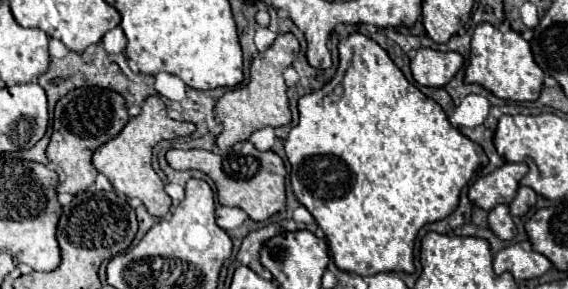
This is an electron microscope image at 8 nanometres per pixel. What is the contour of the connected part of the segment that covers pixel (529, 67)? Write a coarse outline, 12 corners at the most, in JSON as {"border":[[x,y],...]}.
{"border":[[476,27],[464,83],[536,101],[544,73],[512,29]]}

